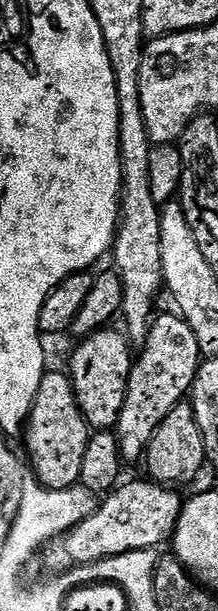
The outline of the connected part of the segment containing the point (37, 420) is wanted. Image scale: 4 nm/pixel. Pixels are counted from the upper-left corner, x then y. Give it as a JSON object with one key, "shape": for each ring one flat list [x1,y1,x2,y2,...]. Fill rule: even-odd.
{"shape":[[45,371,26,425,28,456,32,459,30,467,40,483,53,489,75,485,82,474,82,457,86,455,89,435,89,426,72,389,71,375,67,371]]}

